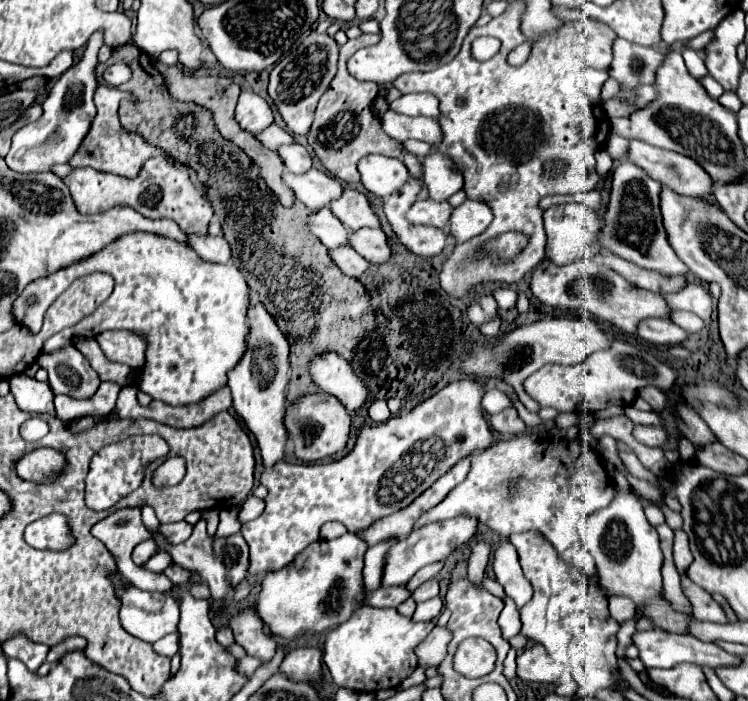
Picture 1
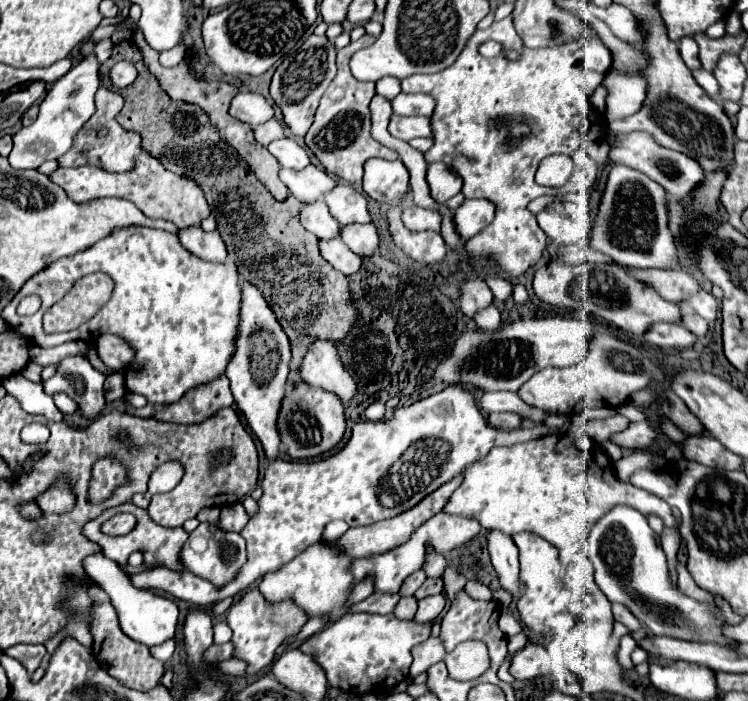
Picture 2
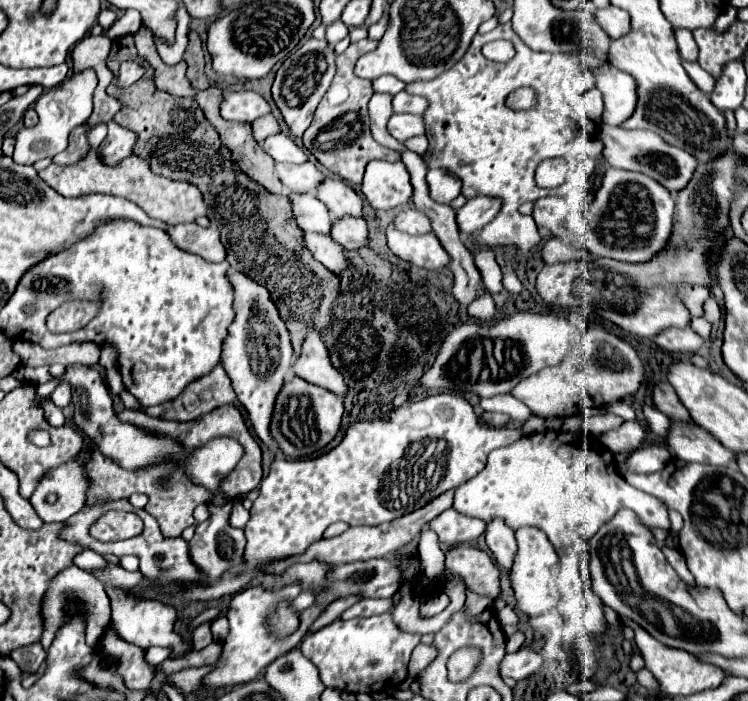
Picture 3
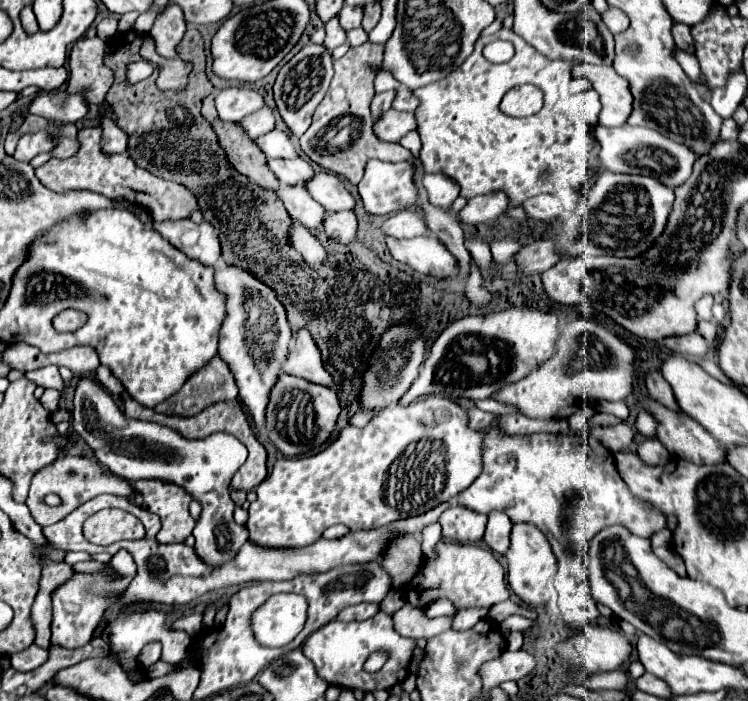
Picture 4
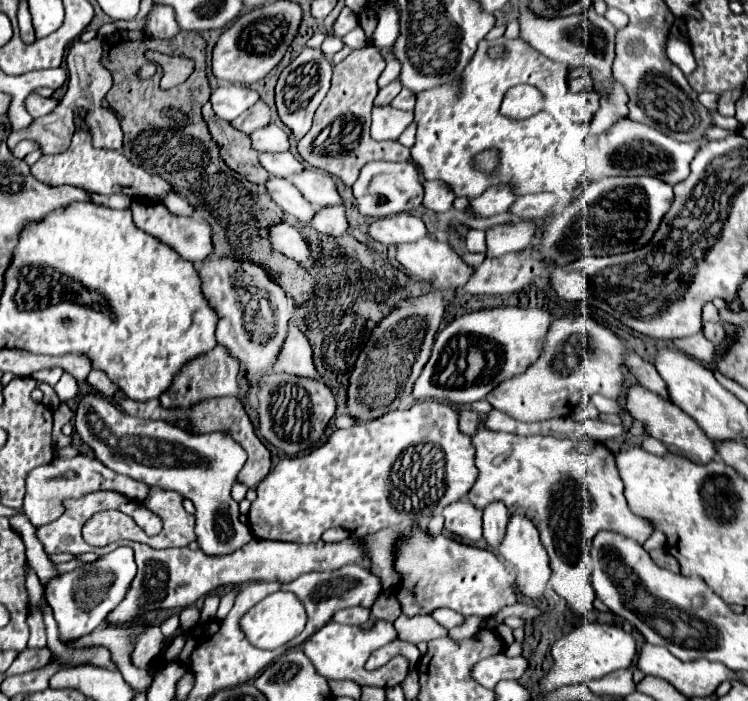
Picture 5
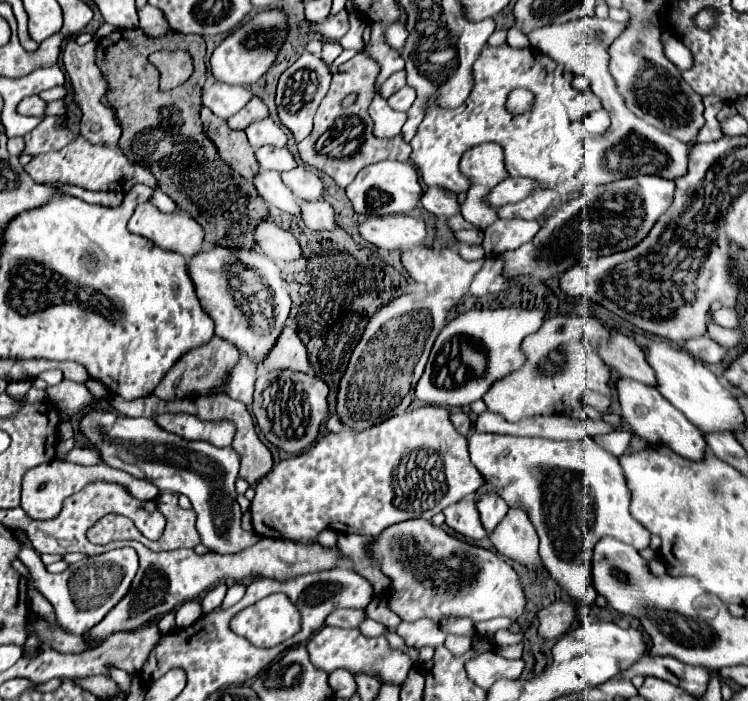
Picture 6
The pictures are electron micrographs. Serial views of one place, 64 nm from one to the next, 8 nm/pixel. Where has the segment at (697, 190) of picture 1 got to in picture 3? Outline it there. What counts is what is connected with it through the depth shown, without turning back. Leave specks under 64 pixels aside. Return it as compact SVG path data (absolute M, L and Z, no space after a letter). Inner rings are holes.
M602 126L600 140L604 142L604 158L610 166L614 168L624 168L624 170L634 170L642 172L654 180L658 180L670 194L678 194L686 184L692 180L694 170L698 166L696 158L690 156L688 152L666 144L656 136L654 132L648 130L624 130L618 126Z

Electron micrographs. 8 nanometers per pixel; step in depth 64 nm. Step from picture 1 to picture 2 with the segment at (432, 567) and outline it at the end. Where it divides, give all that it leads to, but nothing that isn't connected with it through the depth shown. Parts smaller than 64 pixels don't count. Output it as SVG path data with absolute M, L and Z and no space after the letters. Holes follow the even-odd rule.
M422 569L411 574L403 582L403 586L399 590L400 598L414 596L414 592L424 583L427 576Z

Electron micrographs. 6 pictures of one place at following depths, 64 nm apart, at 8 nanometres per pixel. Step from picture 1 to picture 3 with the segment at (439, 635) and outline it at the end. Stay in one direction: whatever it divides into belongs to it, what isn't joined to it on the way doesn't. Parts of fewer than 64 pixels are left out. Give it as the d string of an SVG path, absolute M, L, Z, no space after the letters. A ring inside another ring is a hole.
M426 644L416 646L414 652L412 652L412 660L408 664L408 674L412 678L416 678L432 660L436 660L436 656L438 656L438 650L432 644L428 644L428 646Z

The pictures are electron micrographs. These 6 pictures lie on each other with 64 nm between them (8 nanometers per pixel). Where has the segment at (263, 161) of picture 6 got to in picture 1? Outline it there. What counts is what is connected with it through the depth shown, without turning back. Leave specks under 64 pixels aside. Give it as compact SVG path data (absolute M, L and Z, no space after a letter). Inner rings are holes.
M316 168L308 170L306 174L284 174L284 182L294 190L296 198L300 202L304 202L310 210L322 210L328 208L330 202L334 202L336 198L342 196L344 188L342 182L336 180L334 176L320 172Z

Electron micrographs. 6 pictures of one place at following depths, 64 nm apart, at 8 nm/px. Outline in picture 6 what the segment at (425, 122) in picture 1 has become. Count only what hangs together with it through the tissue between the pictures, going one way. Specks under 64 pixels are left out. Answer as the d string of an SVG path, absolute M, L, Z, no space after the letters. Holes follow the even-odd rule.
M378 94L374 96L370 104L370 116L374 120L374 136L376 138L394 138L400 134L404 122L408 120L406 112L392 110L384 98Z

